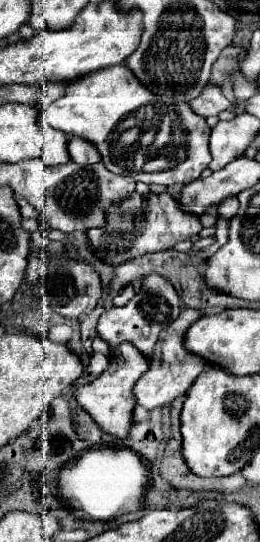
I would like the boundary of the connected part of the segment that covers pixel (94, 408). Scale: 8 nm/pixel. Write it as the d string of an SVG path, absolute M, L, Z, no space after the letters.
M122 343L110 353L110 365L106 371L102 371L92 383L82 385L74 391L74 399L78 405L96 421L96 425L114 437L126 437L132 427L132 411L136 407L136 399L132 395L134 383L142 377L142 373L148 369L148 359L132 347L132 343Z

